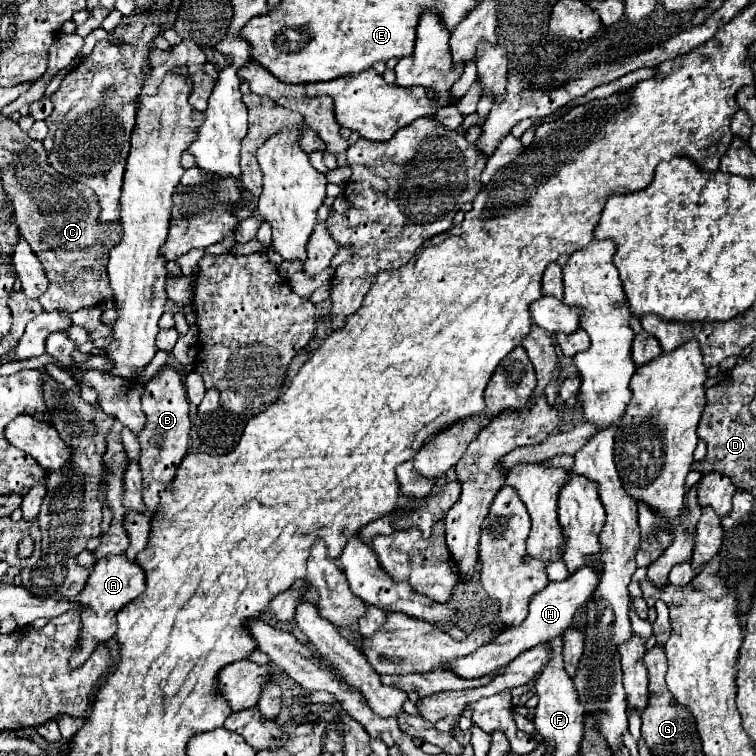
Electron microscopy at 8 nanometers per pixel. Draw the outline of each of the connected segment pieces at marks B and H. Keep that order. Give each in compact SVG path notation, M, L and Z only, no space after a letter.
M163 366L145 386L143 386L143 396L141 396L143 412L147 416L147 426L145 432L141 432L139 444L141 444L141 474L143 474L143 500L145 506L153 512L157 508L159 492L165 490L181 460L187 456L187 436L189 436L189 402L183 386L183 376L177 368L173 366Z
M583 566L581 570L577 570L575 574L571 574L567 580L563 582L549 582L547 588L543 588L541 592L537 592L533 598L531 598L531 604L529 604L529 614L527 618L519 624L519 626L513 626L513 628L505 628L499 636L495 636L489 644L483 644L481 648L477 648L473 654L467 654L467 656L461 656L457 660L453 660L451 664L443 664L449 672L453 672L455 676L459 678L465 678L465 680L471 680L471 678L481 678L481 676L487 676L491 674L493 670L501 668L501 666L507 666L513 658L517 658L521 652L529 650L529 648L535 648L539 644L545 644L549 642L551 638L557 638L561 636L569 626L571 626L571 620L573 620L573 614L587 604L587 600L591 598L597 582L601 578L601 572L591 568L591 566Z

